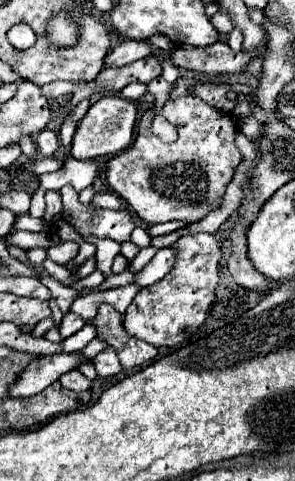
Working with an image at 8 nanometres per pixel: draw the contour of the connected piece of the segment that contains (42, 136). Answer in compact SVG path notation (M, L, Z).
M45 129L45 131L41 131L41 133L37 135L37 145L39 145L39 153L41 153L41 155L51 157L51 155L59 149L59 137L57 137L55 131Z

